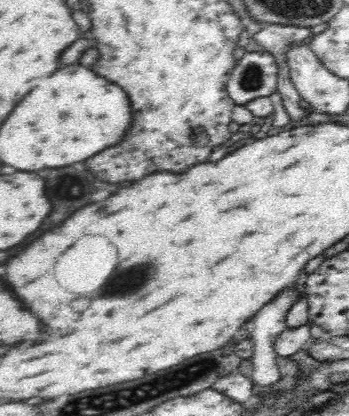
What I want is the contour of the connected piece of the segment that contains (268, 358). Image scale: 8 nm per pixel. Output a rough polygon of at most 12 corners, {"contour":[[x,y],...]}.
{"contour":[[285,290],[253,317],[257,386],[281,382],[276,338],[288,327],[297,296]]}

